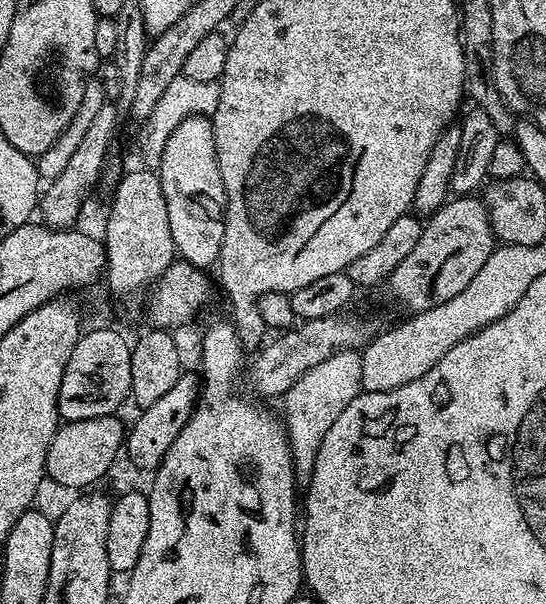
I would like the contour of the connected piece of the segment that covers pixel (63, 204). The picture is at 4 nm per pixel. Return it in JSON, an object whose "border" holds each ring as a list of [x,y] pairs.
{"border":[[[106,103],[102,111],[94,118],[94,123],[90,123],[86,135],[82,138],[78,151],[74,151],[74,156],[66,163],[62,175],[58,175],[54,181],[47,182],[42,196],[38,201],[38,213],[43,224],[54,229],[68,229],[77,224],[80,212],[84,209],[84,200],[88,197],[88,192],[102,181],[104,167],[107,164],[109,155],[108,148],[112,145],[112,140],[116,137],[116,120],[118,114],[116,106]]]}

